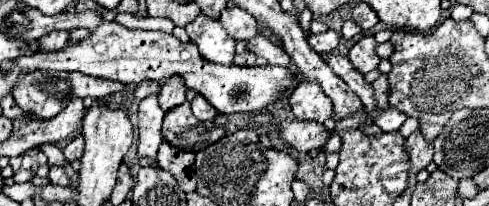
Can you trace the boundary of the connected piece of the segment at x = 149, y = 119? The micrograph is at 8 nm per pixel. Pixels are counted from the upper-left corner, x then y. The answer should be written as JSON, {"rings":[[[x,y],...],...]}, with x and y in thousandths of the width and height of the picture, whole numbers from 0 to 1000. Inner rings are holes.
{"rings":[[[311,451],[286,490],[282,519],[282,568],[286,568],[286,704],[282,704],[282,762],[311,782],[311,811],[327,811],[319,791],[319,733],[331,694],[327,617],[335,578],[335,539],[323,510],[323,461]]]}

